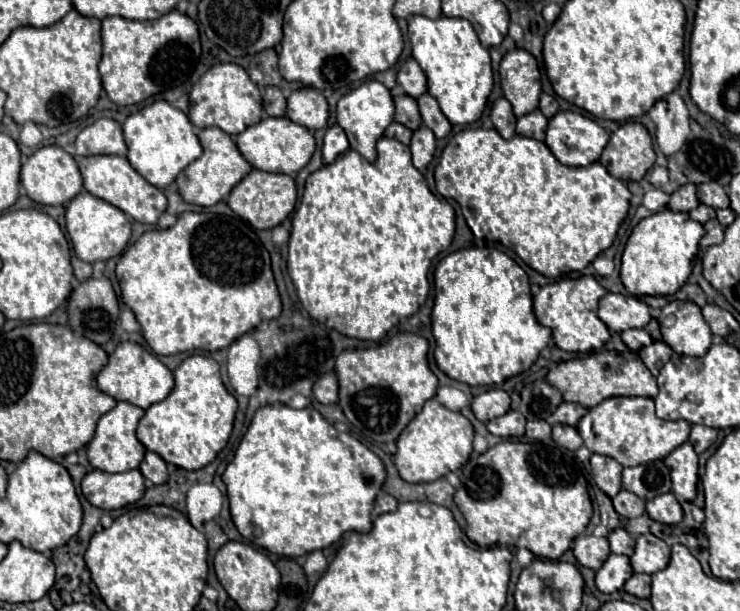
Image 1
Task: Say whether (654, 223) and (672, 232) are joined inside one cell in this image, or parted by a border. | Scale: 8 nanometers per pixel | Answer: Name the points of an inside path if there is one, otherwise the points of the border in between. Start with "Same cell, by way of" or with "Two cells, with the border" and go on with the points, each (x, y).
Same cell, by way of (666, 229)

